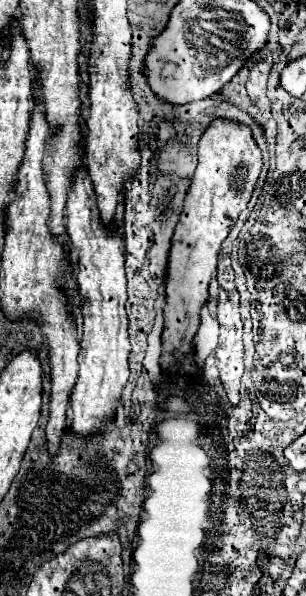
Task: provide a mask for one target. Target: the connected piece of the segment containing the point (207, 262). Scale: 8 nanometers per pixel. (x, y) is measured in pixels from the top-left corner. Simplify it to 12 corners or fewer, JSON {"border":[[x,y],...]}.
{"border":[[214,119],[170,249],[160,365],[192,347],[262,151]]}

